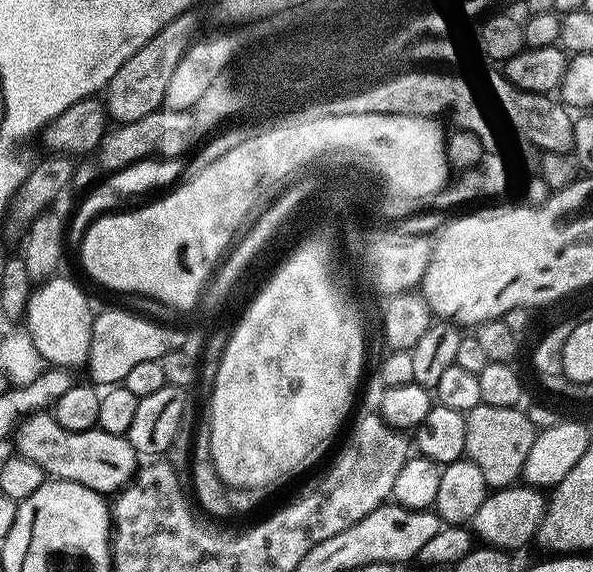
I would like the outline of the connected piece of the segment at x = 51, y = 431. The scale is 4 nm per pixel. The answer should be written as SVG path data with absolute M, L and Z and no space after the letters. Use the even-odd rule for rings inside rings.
M51 414L27 417L31 424L27 424L27 440L23 440L23 448L27 448L25 458L37 462L48 477L72 480L104 494L118 493L131 483L137 471L137 453L126 436L102 432L97 426L84 432L66 432ZM31 444L35 444L35 448L31 448Z

